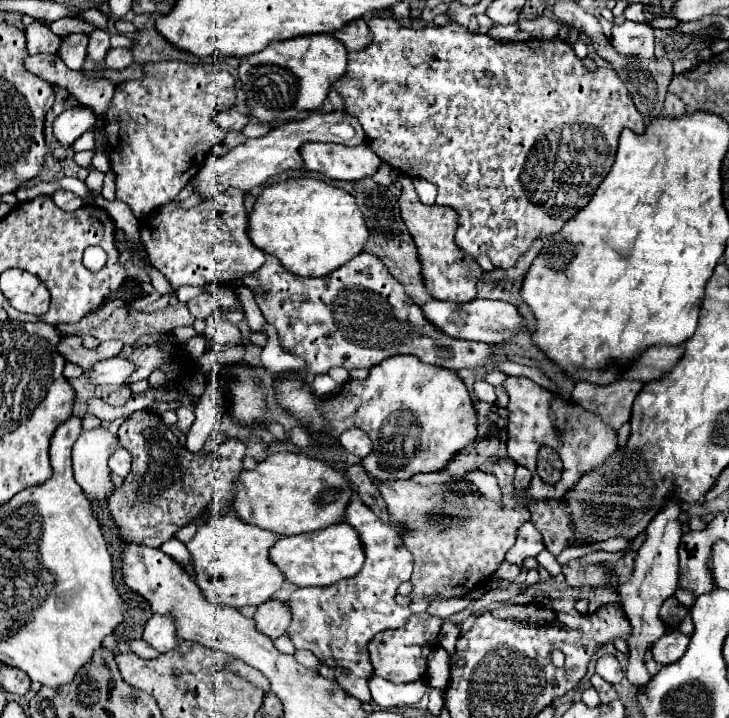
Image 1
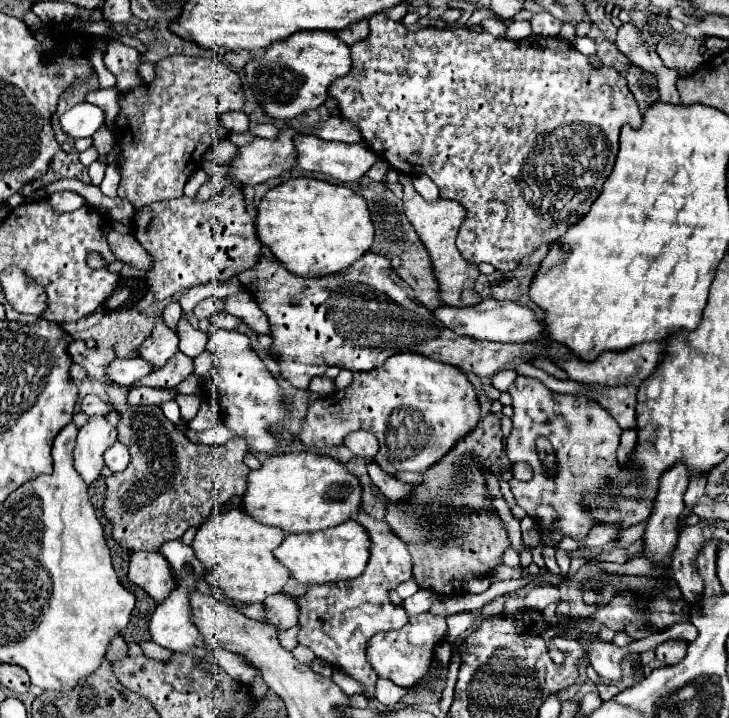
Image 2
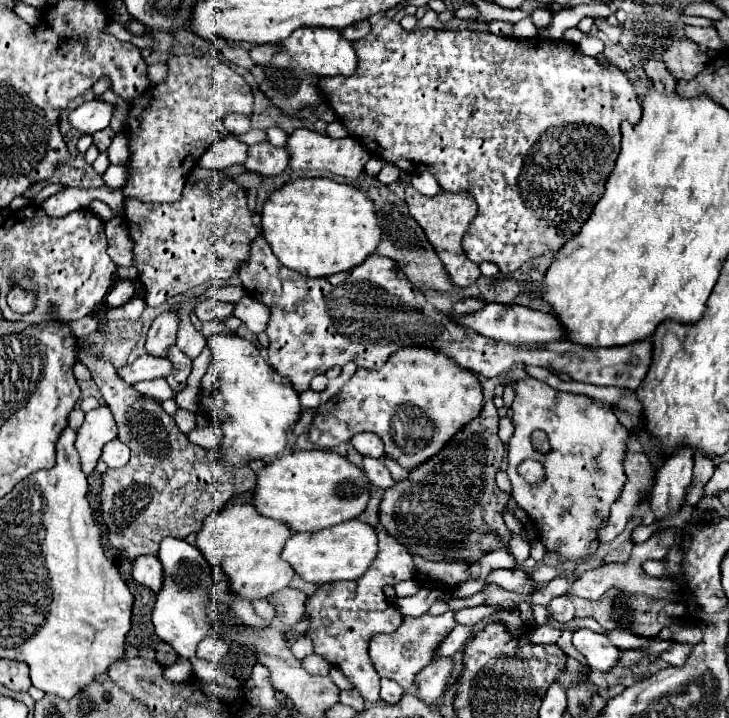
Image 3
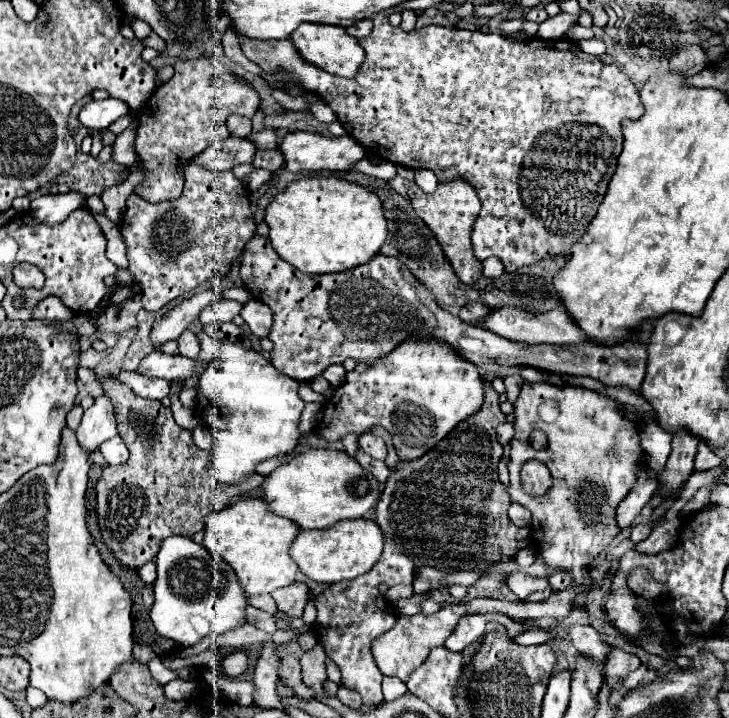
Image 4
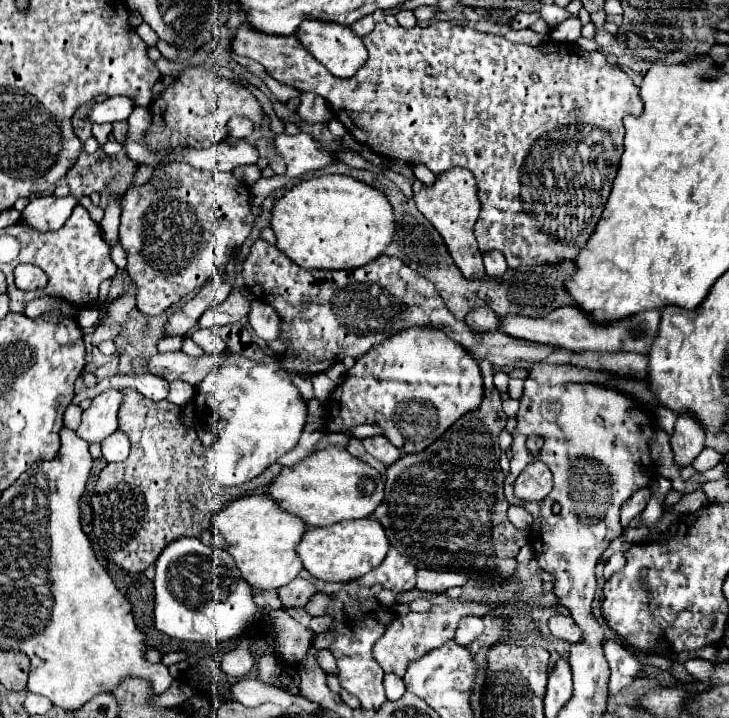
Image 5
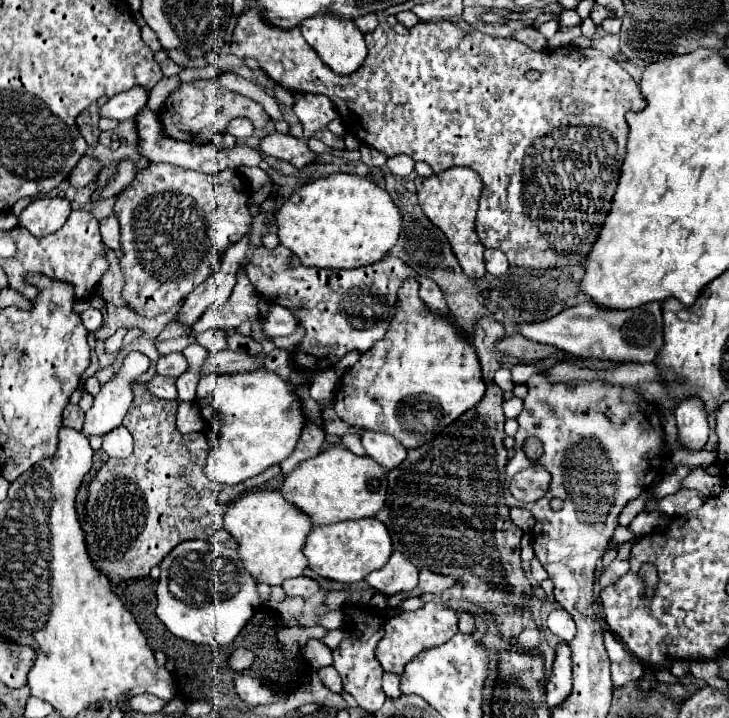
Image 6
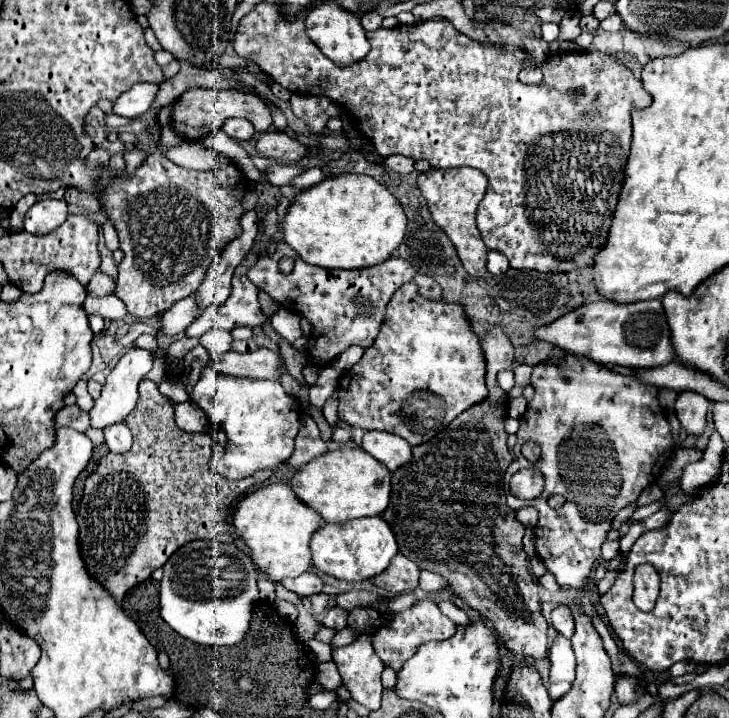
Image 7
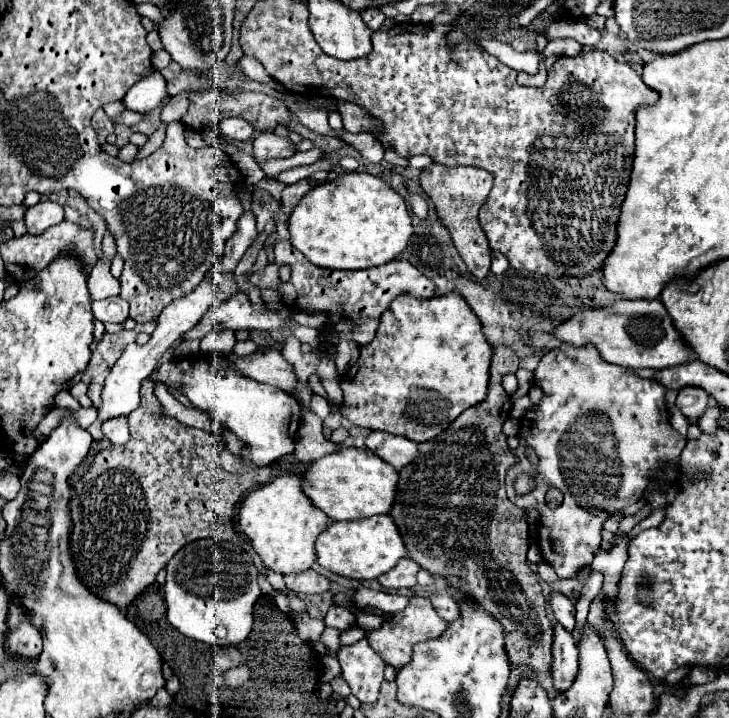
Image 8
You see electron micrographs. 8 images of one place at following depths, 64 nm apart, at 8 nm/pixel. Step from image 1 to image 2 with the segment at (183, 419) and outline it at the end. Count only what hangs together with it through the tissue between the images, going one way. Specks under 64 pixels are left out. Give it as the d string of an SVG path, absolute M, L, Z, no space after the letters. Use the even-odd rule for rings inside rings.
M178 394L176 402L180 406L180 414L184 420L192 420L200 408L200 396L198 394Z

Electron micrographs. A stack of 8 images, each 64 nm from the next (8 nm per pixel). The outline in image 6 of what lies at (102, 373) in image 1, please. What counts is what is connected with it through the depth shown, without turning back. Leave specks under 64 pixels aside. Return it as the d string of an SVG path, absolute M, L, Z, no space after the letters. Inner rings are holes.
M222 350L210 354L206 364L202 366L202 376L216 372L216 374L232 374L232 372L254 372L256 368L264 368L266 354L244 354L234 350ZM166 354L166 356L160 356L158 364L156 364L156 370L158 374L162 376L172 376L172 378L178 378L182 372L186 372L188 368L188 362L182 354Z

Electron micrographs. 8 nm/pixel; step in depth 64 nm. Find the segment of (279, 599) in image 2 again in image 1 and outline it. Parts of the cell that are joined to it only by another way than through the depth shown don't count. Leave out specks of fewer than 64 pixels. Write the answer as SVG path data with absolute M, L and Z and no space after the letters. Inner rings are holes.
M270 598L258 606L254 622L260 632L268 634L274 640L286 632L288 624L292 624L292 612L282 600Z

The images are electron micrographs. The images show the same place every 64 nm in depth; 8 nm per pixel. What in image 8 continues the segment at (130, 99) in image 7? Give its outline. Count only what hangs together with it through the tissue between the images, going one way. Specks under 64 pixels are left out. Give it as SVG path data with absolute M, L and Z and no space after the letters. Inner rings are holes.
M152 72L144 76L144 80L138 80L124 96L126 108L134 112L150 112L158 106L164 106L168 102L166 94L166 78L160 72Z

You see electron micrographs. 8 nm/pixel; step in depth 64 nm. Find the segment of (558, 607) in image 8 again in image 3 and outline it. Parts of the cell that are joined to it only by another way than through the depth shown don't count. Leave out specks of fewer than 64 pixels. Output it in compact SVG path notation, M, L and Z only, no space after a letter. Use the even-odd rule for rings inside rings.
M578 628L574 632L572 644L586 658L590 668L606 672L616 666L620 650L604 634L592 632L588 628Z

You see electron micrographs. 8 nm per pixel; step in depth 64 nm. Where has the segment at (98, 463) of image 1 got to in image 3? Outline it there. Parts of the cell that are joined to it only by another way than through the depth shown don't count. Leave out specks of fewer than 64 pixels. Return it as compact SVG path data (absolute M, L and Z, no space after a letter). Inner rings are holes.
M106 404L86 412L84 424L78 430L76 448L82 458L82 470L90 474L96 468L96 462L102 454L102 446L116 438L116 422Z

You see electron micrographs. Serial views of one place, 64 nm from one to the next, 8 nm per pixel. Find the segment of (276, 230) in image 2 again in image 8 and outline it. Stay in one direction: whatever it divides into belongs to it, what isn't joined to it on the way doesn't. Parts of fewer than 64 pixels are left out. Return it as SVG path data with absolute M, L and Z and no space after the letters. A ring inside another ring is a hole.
M350 172L338 176L336 180L318 184L314 190L304 194L288 220L288 230L294 248L298 248L312 264L332 270L362 270L388 264L396 260L398 254L404 252L404 248L408 248L408 240L414 234L406 200L398 192L394 192L384 180L366 172Z

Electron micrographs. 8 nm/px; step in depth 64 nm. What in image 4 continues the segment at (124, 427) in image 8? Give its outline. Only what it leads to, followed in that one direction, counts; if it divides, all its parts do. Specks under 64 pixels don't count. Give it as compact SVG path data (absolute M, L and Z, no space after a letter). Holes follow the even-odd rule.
M118 434L112 440L104 442L100 446L100 452L108 464L124 464L128 460L128 448L126 448L124 440L120 440Z

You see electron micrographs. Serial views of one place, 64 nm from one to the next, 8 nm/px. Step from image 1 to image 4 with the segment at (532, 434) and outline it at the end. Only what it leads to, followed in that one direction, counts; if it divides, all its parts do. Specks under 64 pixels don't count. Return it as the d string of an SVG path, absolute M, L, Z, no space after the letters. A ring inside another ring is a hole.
M524 382L522 384L522 392L518 396L518 400L514 402L516 410L516 424L514 424L514 438L510 442L510 462L508 462L508 470L510 470L510 486L508 486L508 494L512 498L512 502L522 504L524 508L528 508L532 512L532 540L534 546L544 562L544 566L548 570L558 570L558 572L566 572L572 576L572 588L578 588L578 596L574 600L574 610L584 610L584 602L588 600L588 594L592 590L592 578L590 578L590 564L598 558L598 554L602 550L608 548L608 544L620 534L620 526L616 524L616 508L618 504L624 500L624 496L628 496L628 492L632 490L632 486L638 480L638 472L646 468L646 458L644 458L644 448L640 444L640 430L634 422L630 422L622 410L620 404L600 392L588 390L588 388L580 388L580 386L562 386L562 388L554 388L552 396L548 396L546 400L554 404L556 418L552 422L544 420L538 412L538 404L540 400L544 402L542 396L536 394L538 384L530 384ZM532 430L542 430L548 436L548 448L542 452L536 452L530 448L528 444L528 436ZM528 460L542 460L546 462L548 470L552 472L552 488L542 496L542 498L532 498L526 496L520 488L518 488L518 474L520 468L524 466L524 462Z

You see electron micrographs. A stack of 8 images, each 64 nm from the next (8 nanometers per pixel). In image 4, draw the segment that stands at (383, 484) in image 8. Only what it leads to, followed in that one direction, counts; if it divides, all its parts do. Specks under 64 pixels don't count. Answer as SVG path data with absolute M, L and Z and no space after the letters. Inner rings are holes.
M334 448L300 452L288 464L272 470L266 476L262 490L272 512L294 520L304 530L320 530L330 528L340 520L364 518L380 498L380 482L372 472L364 472L364 468L360 468L360 464L344 450Z

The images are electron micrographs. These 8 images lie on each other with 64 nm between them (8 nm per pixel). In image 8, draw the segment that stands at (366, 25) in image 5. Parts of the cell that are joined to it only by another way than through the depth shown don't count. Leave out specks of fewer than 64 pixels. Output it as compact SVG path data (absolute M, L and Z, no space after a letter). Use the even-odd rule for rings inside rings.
M366 8L362 12L362 18L368 24L368 28L372 28L372 30L378 30L384 24L384 20L386 20L386 16L382 14L382 10L378 10L378 8Z

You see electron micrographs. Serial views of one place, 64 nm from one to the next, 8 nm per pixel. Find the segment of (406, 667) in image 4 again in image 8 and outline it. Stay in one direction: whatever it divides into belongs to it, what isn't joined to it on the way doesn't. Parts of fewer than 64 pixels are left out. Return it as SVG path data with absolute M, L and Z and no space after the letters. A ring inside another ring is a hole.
M412 596L408 606L394 614L392 618L388 618L382 628L376 628L376 630L370 630L366 632L366 640L368 644L382 656L382 660L386 664L392 664L396 670L400 670L404 664L408 664L410 656L412 656L412 646L418 644L418 642L424 642L424 640L430 640L430 638L438 638L442 632L446 630L446 620L442 620L428 598L422 598L422 596Z

